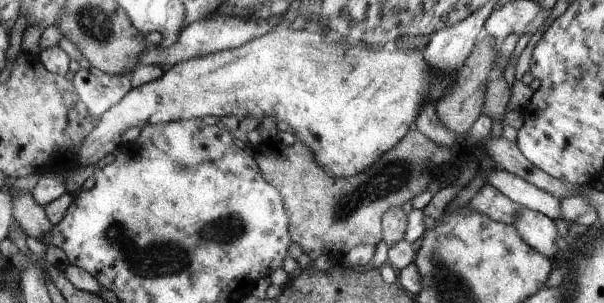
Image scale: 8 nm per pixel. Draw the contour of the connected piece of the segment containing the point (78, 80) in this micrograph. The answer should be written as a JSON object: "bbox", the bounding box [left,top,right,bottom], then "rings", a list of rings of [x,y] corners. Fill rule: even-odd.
{"bbox":[71,67,133,117],"rings":[[[92,67],[80,69],[71,77],[78,96],[88,106],[89,112],[98,117],[133,89],[128,76],[110,76]]]}

